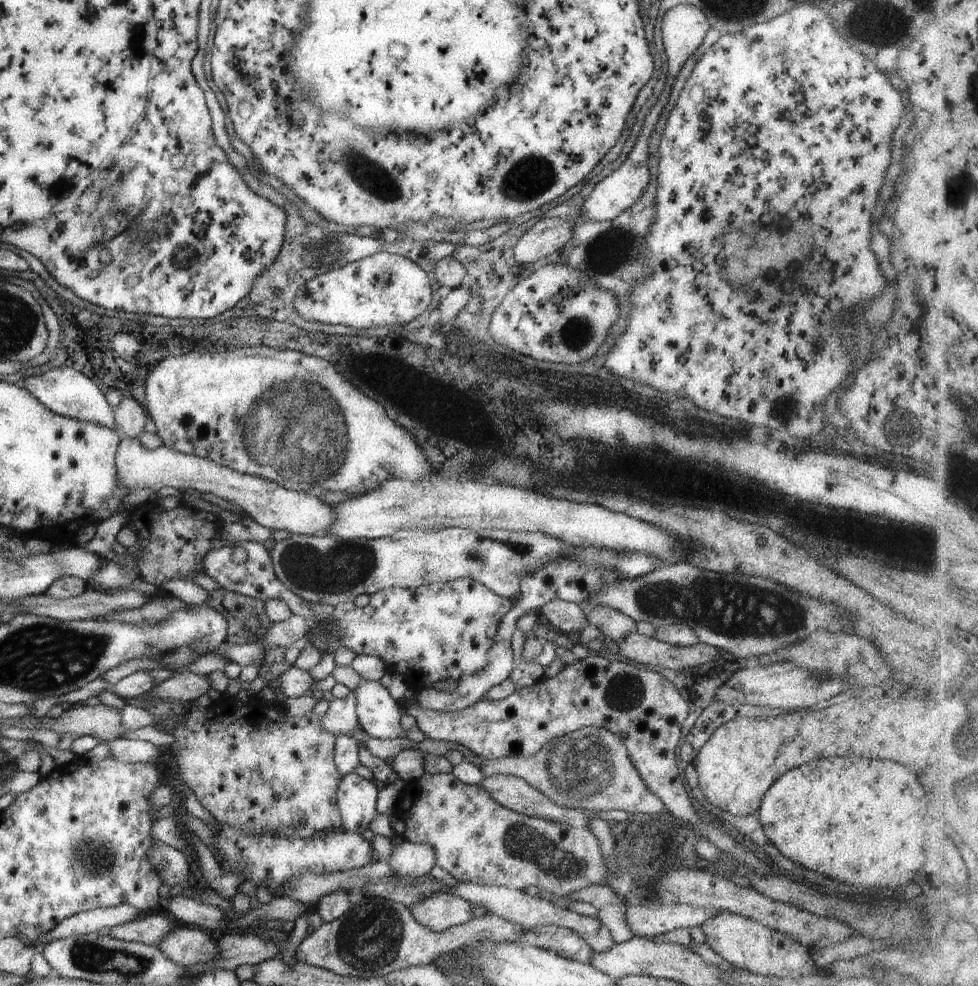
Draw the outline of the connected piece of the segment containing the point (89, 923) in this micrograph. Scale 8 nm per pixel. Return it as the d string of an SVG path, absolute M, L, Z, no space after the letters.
M126 904L113 905L110 907L97 907L82 913L68 916L58 922L50 931L45 934L42 944L53 939L68 937L69 935L81 935L83 933L96 933L101 928L111 928L115 925L132 921L145 913L139 912L136 908Z

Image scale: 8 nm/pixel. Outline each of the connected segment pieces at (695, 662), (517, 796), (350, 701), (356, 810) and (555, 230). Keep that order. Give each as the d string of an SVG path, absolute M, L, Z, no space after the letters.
M637 631L615 641L619 653L631 662L662 666L671 670L683 671L711 663L719 659L721 650L705 643L677 646L643 636Z
M499 773L484 777L479 786L484 788L497 804L520 815L572 827L587 827L588 817L583 809L569 809L552 803L522 778Z
M349 691L344 698L331 700L326 712L320 716L320 725L333 736L345 735L354 738L358 744L365 744L370 736L360 727L355 707L353 691Z
M355 773L343 775L336 788L336 801L340 812L338 826L358 835L367 829L377 813L377 791L373 781L363 779Z
M559 217L537 218L519 242L514 244L512 255L515 262L535 262L541 256L549 256L559 250L571 238L574 224Z

